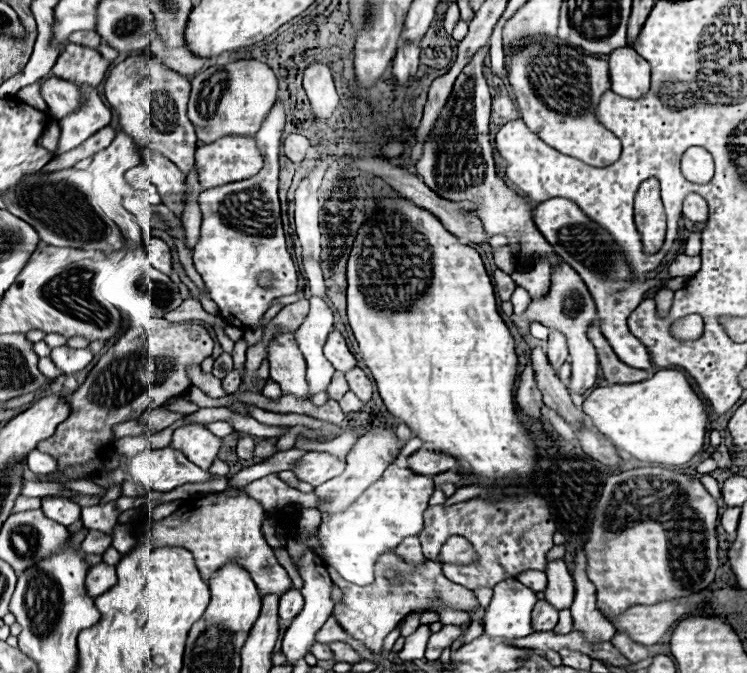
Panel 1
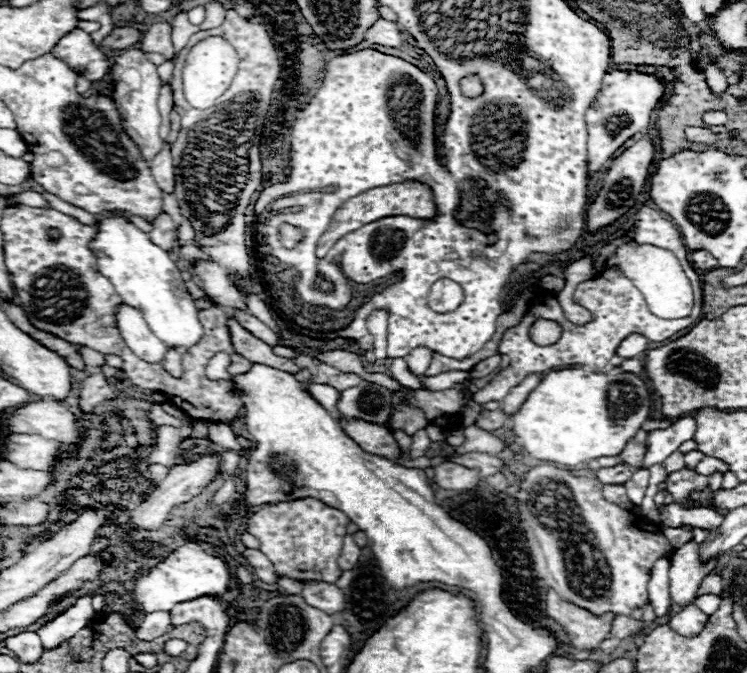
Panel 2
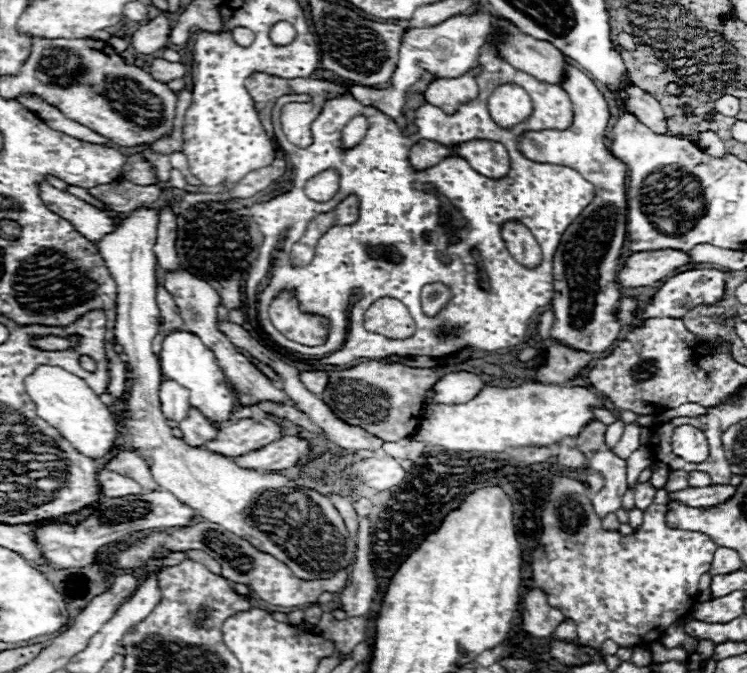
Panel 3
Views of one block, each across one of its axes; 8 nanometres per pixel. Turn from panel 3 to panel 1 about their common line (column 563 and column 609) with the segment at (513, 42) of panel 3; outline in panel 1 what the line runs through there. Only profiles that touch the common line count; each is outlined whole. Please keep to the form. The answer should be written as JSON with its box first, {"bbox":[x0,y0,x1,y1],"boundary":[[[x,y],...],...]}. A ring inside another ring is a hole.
{"bbox":[608,46,650,98],"boundary":[[[630,46],[608,54],[610,86],[624,98],[640,98],[650,88],[650,64]]]}

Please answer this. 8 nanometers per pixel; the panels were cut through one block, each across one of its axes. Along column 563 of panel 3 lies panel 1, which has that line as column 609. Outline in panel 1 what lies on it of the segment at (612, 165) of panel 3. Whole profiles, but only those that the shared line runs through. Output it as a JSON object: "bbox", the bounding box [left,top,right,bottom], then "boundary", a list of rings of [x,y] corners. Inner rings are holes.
{"bbox":[506,40,650,370],"boundary":[[[540,40],[510,48],[506,70],[524,124],[546,144],[594,167],[606,167],[620,158],[618,136],[606,130],[594,112],[596,100],[610,88],[606,60],[584,56],[576,48],[554,40]],[[556,198],[538,204],[532,210],[532,220],[540,230],[540,234],[548,240],[548,244],[552,244],[554,252],[566,264],[570,264],[586,282],[598,308],[598,318],[602,322],[600,330],[614,348],[614,352],[618,354],[618,358],[632,368],[648,370],[650,368],[648,350],[640,344],[640,340],[636,340],[636,336],[630,334],[626,326],[630,312],[642,302],[642,294],[650,288],[648,280],[640,282],[638,278],[636,280],[630,278],[630,268],[624,256],[620,256],[620,248],[612,244],[612,236],[608,236],[608,232],[602,232],[598,224],[592,224],[592,220],[588,220],[588,216],[584,216],[584,212],[580,212],[580,208],[576,208],[576,204],[572,204],[570,200]]]}

